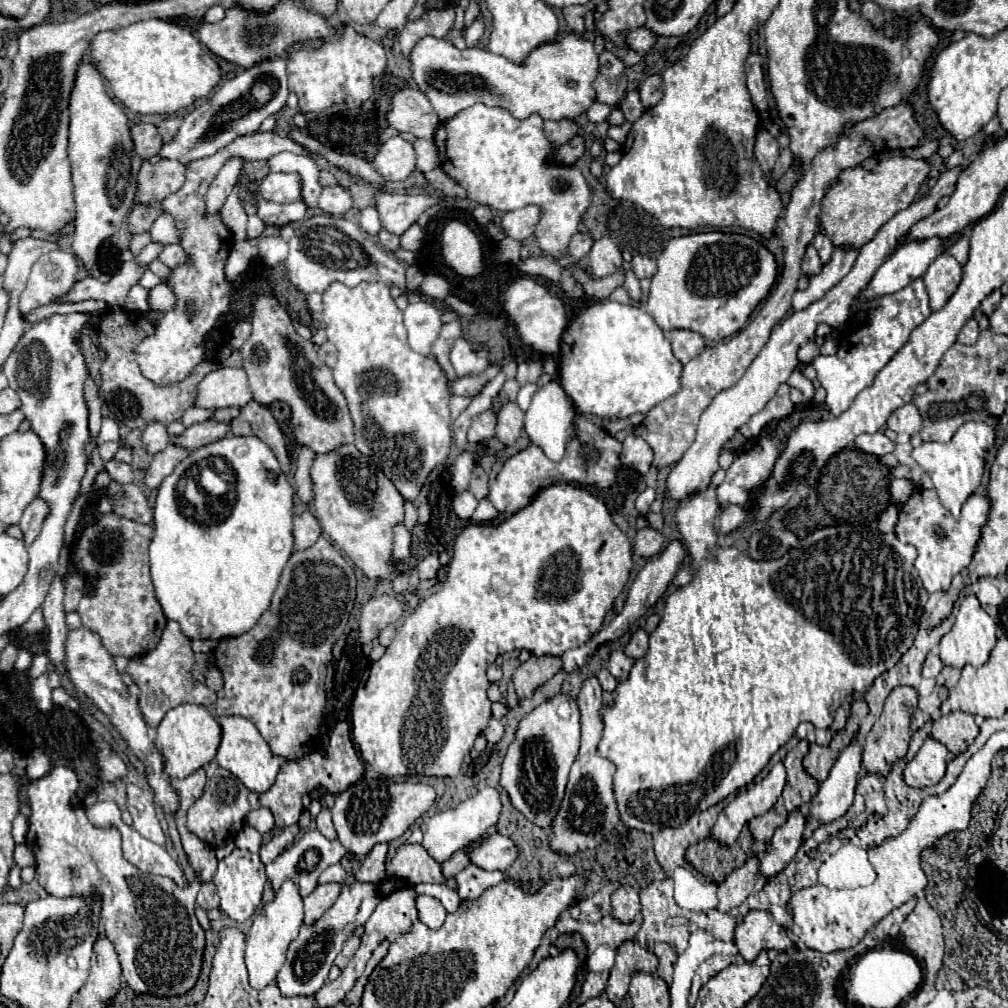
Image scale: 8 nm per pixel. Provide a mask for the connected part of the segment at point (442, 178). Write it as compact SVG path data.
M436 167L436 169L428 171L428 173L424 173L424 177L426 177L426 181L428 181L436 191L440 191L442 195L446 195L446 197L456 197L456 199L466 199L466 191L464 191L460 185L456 185L448 175L444 175L444 171L442 171L440 167Z

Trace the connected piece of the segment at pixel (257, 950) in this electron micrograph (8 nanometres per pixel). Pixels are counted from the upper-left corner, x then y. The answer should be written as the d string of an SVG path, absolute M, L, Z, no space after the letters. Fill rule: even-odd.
M286 879L276 891L274 899L266 903L262 911L254 917L254 923L246 935L246 967L250 973L250 985L254 989L264 989L268 983L276 979L280 967L284 965L284 955L288 951L288 945L298 935L302 919L304 919L304 907L300 897L300 887L296 887L296 881Z

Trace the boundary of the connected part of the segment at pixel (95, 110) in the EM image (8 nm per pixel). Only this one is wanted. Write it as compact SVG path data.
M90 63L80 65L76 85L70 97L70 145L68 155L72 163L72 183L76 201L74 219L74 255L92 269L98 247L114 235L124 217L134 207L136 175L142 159L134 153L134 143L124 111L106 95L104 81L98 69Z

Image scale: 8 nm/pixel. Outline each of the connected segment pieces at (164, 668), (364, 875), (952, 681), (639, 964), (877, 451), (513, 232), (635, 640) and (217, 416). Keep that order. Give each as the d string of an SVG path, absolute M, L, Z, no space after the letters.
M168 621L162 639L154 651L150 651L144 657L130 659L126 673L140 687L138 707L144 721L150 727L158 727L166 711L178 705L196 703L196 705L212 707L216 703L216 693L192 677L192 665L194 665L194 651L190 647L190 639L180 631L180 625L176 621Z
M386 843L376 845L364 857L364 861L360 865L360 871L356 873L356 879L358 881L370 881L370 883L382 881L384 879L384 859L386 859L386 851L388 851L388 845Z
M946 665L946 667L940 671L940 675L936 677L938 685L944 685L944 687L948 687L948 689L952 689L952 687L958 683L958 679L960 679L960 669L948 667L948 665Z
M624 941L616 949L616 963L610 969L610 979L606 983L608 999L614 1005L622 1005L624 995L628 993L628 983L634 973L654 973L658 967L658 959L646 947L640 947L638 941Z
M882 431L872 433L872 435L868 435L868 433L858 435L856 437L856 447L864 453L872 453L872 455L878 455L878 457L894 451L894 443Z
M528 205L524 209L507 212L500 223L510 239L524 241L534 233L538 219L540 219L540 209L536 205Z
M636 629L628 641L628 645L624 647L624 653L632 659L638 659L646 653L648 649L648 633L644 629Z
M236 407L218 409L218 411L214 411L214 415L212 415L210 419L214 419L214 421L220 421L220 423L228 423L228 421L232 421L232 419L238 415L238 411L240 411L240 409L236 409Z

